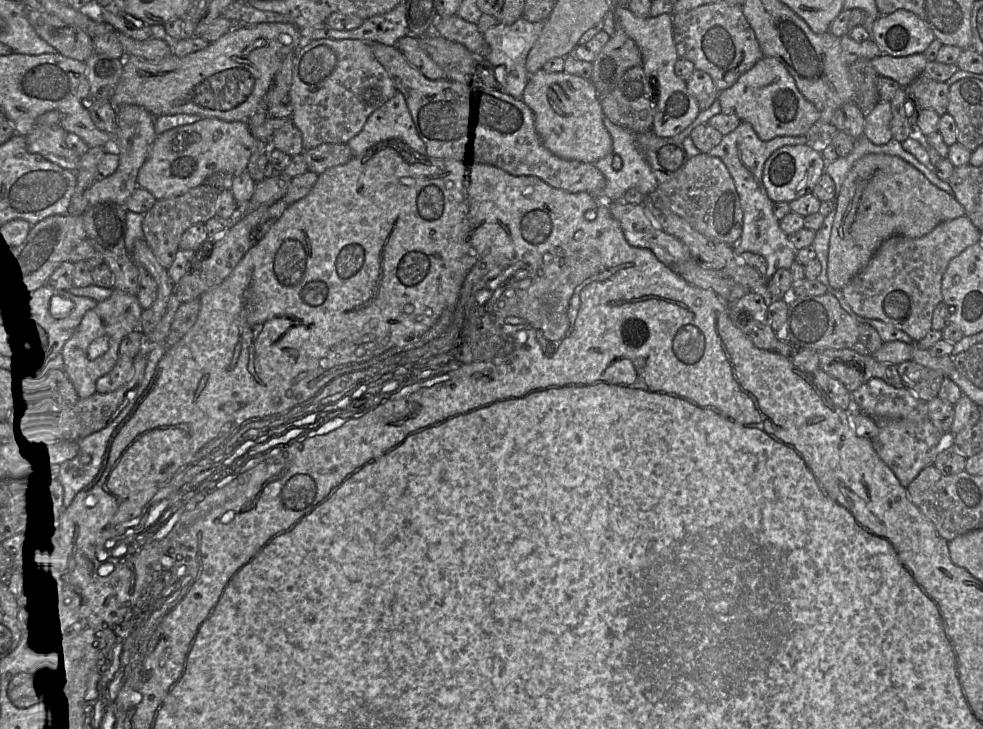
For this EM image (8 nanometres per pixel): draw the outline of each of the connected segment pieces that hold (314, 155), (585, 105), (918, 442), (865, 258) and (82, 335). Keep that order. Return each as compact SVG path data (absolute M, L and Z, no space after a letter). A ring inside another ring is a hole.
M322 143L304 150L303 155L308 170L317 175L328 168L345 164L353 158L352 151L346 143Z
M541 70L531 75L521 99L534 114L536 131L543 145L556 156L595 164L612 152L612 138L590 80L566 72Z
M871 378L851 394L854 408L872 417L879 425L878 435L871 440L873 447L906 488L922 469L933 465L942 449L943 433L931 421L927 401L906 387L893 387L880 378Z
M868 154L847 174L836 197L836 213L831 229L827 277L831 287L842 289L870 262L881 244L894 235L920 238L942 222L965 215L963 206L947 192L932 184L923 173L898 156Z
M112 288L112 294L85 312L79 325L63 343L62 367L79 398L96 393L96 381L107 374L119 358L121 340L139 328L143 308L136 295Z

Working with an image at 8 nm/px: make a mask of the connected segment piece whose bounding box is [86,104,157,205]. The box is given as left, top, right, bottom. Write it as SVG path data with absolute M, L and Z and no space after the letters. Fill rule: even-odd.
M131 104L115 106L117 118L117 130L111 139L111 150L118 154L119 162L114 173L106 177L95 179L92 185L86 190L86 199L89 205L98 202L111 201L123 205L137 186L137 174L140 167L147 159L152 144L156 138L154 130L154 116L146 109Z

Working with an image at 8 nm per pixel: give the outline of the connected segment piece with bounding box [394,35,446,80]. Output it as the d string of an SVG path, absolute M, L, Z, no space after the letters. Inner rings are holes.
M405 36L395 46L404 58L422 75L430 80L446 79L445 73L422 48L420 37Z

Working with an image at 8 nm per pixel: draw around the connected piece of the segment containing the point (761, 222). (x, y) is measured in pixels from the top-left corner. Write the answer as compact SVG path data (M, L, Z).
M741 121L739 126L711 149L708 154L717 157L727 167L740 199L743 211L743 229L737 249L762 256L767 262L766 280L770 279L779 268L790 269L796 261L796 250L791 245L789 236L780 228L775 217L773 202L767 195L763 184L763 168L769 156L778 148L787 145L808 145L805 136L781 136L770 141L762 141L751 124Z

